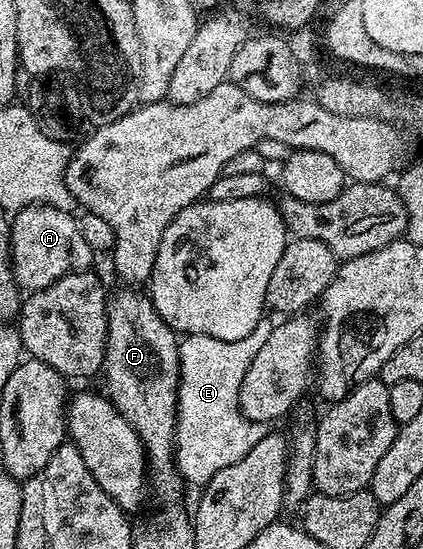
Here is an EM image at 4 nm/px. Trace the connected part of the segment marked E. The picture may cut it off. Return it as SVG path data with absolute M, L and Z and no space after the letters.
M262 316L246 338L234 342L206 334L187 334L180 339L181 387L177 389L175 461L177 473L186 483L204 487L219 468L243 460L267 433L266 423L253 422L241 411L239 388L243 376L247 376L247 368L251 368L251 360L255 360L255 352L263 348L274 325L272 317Z

